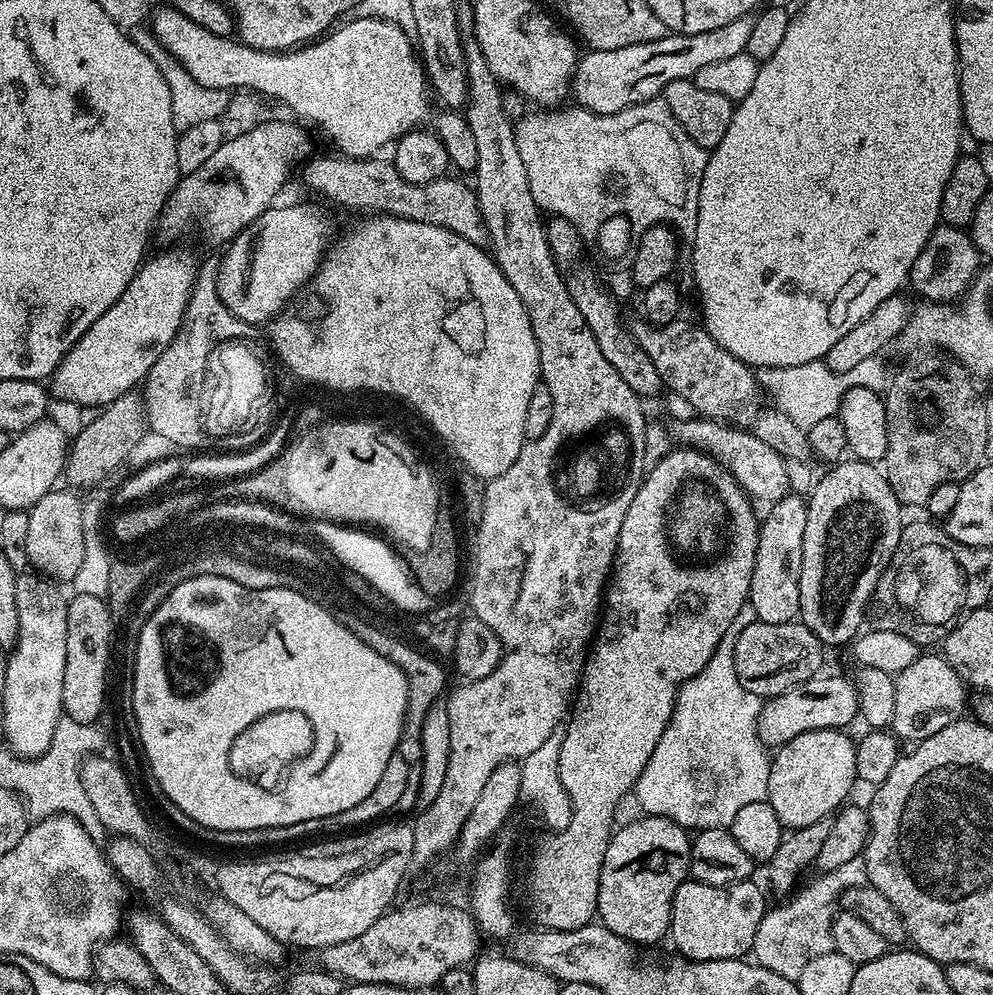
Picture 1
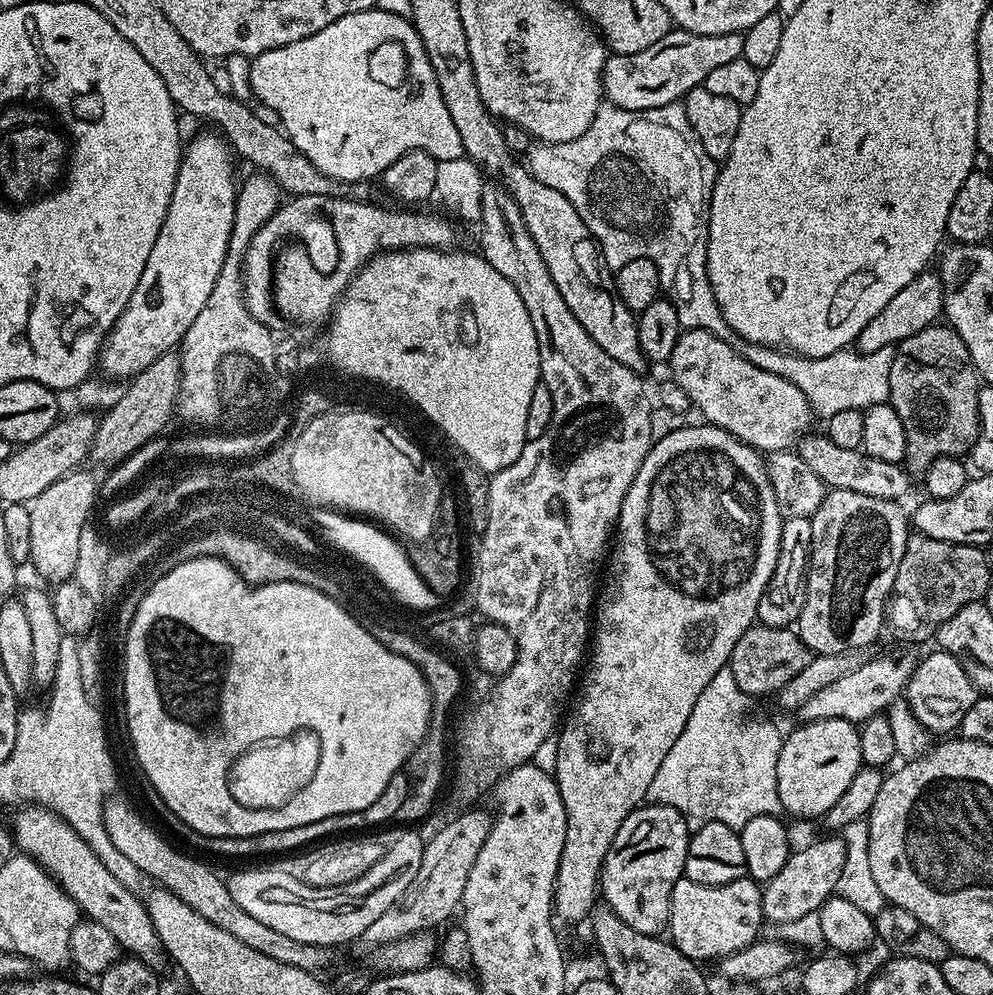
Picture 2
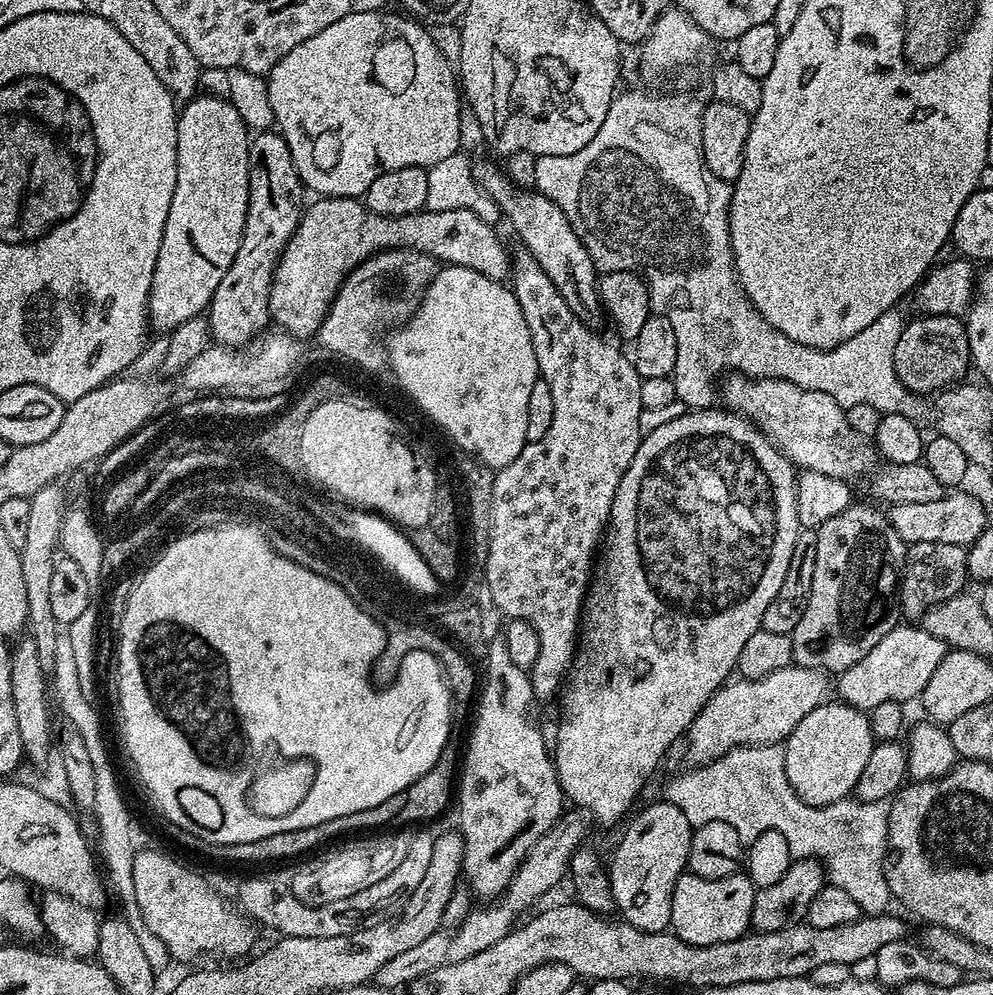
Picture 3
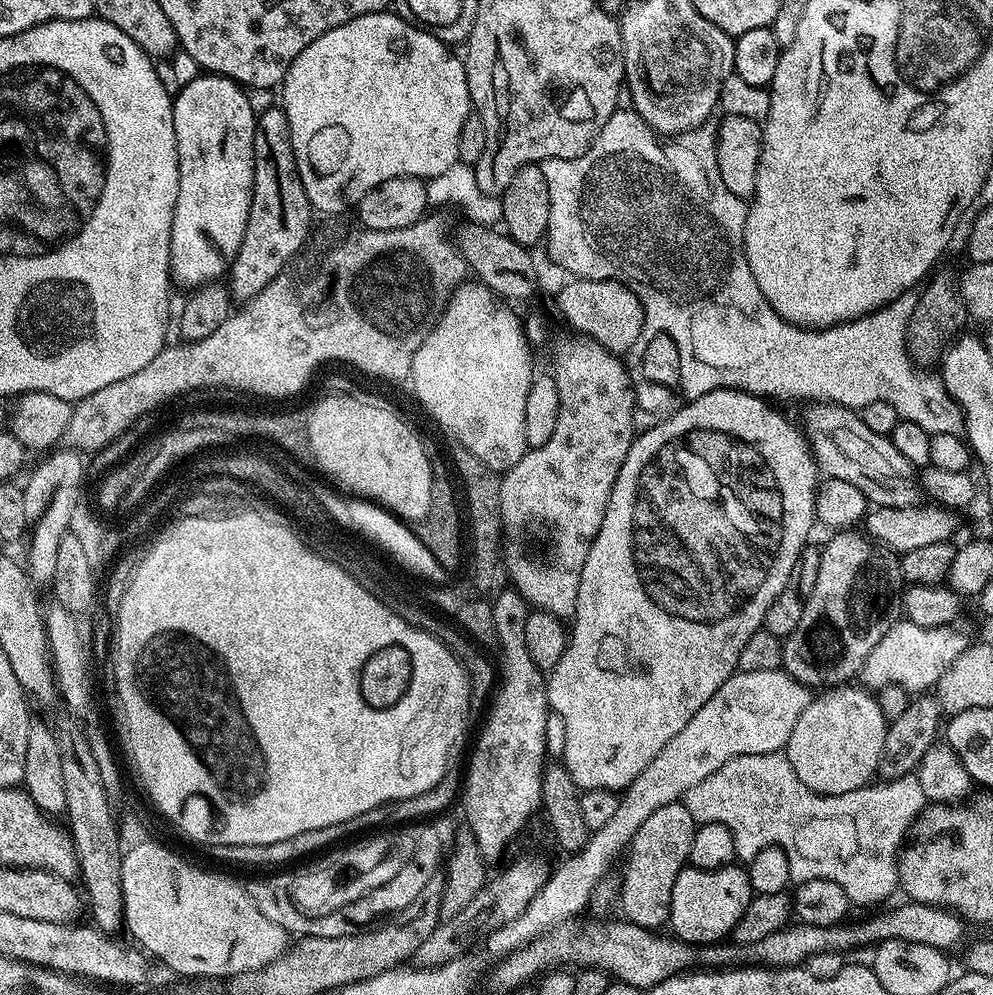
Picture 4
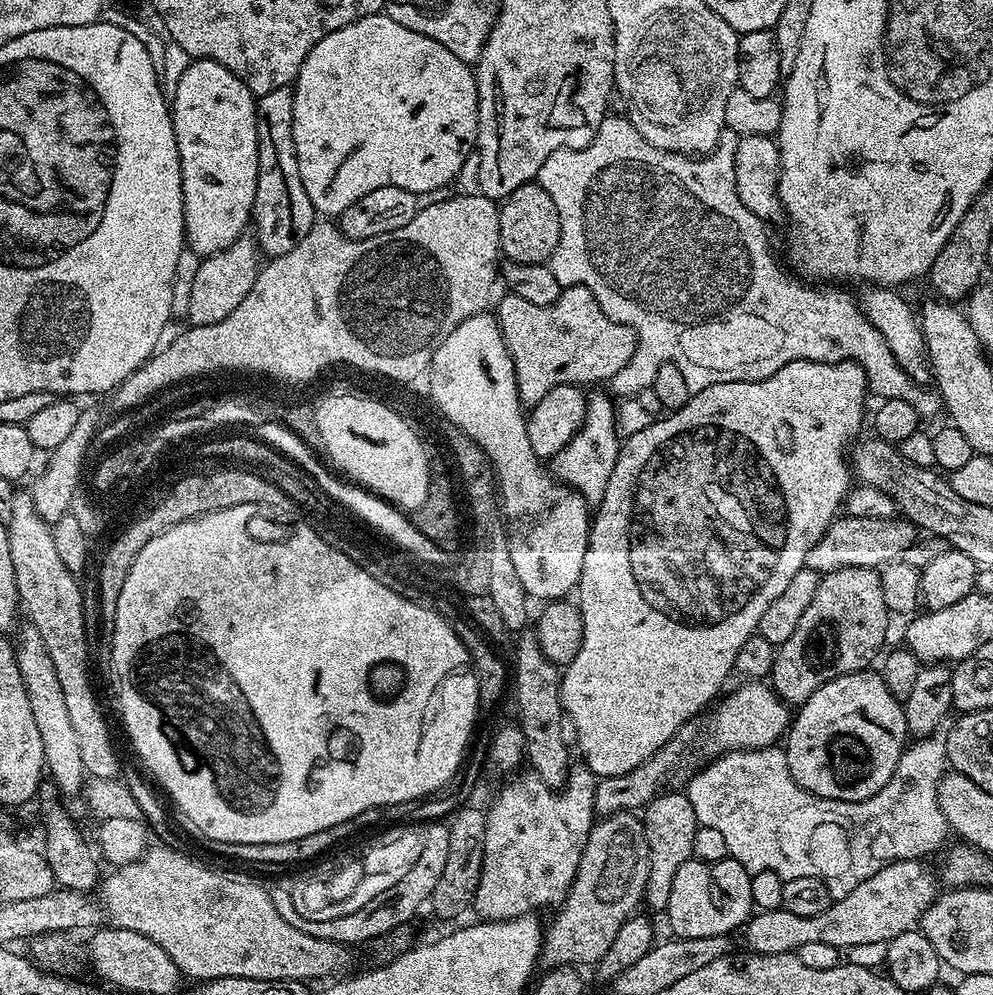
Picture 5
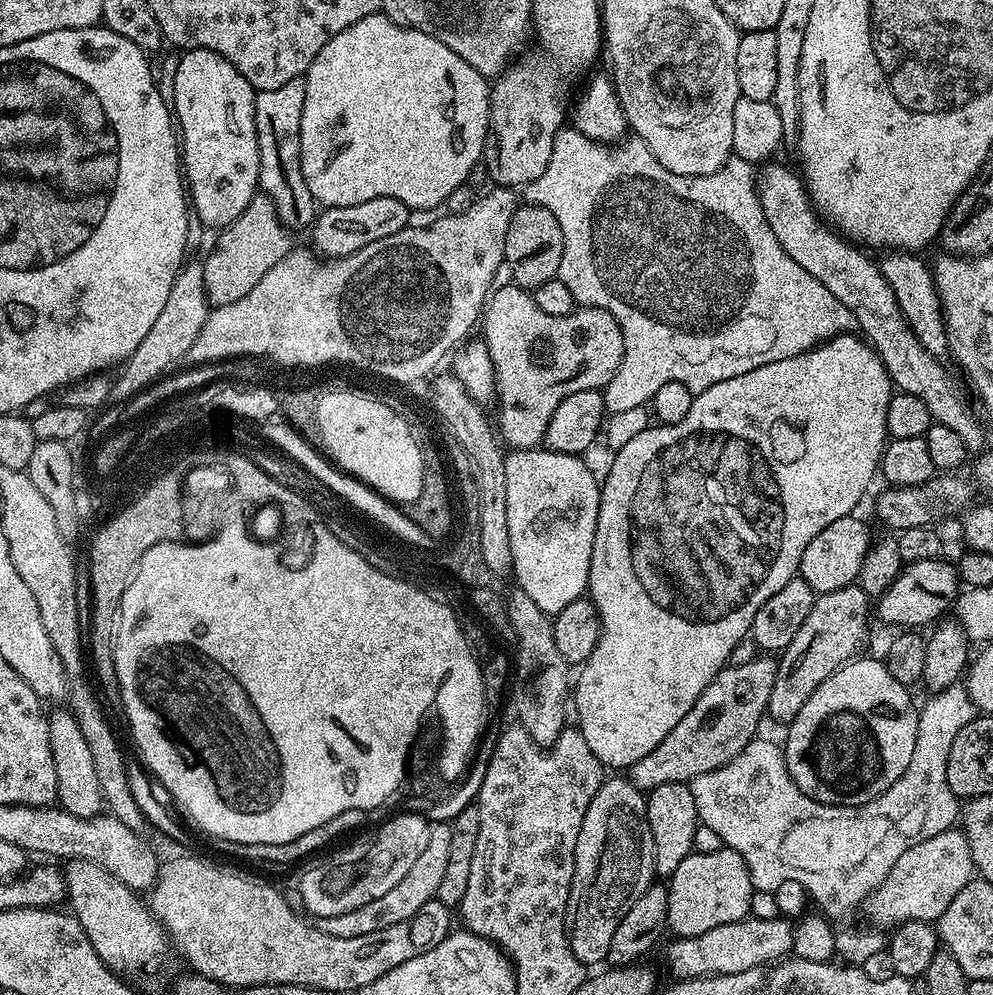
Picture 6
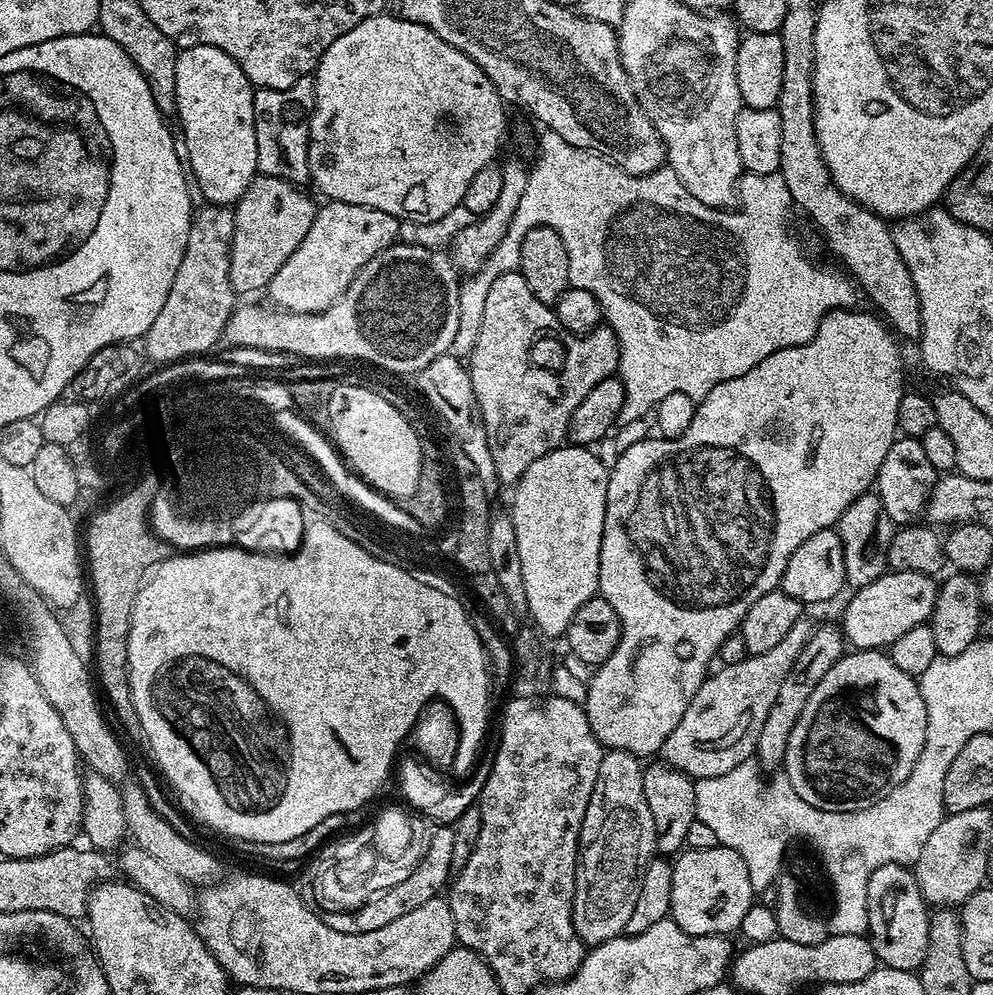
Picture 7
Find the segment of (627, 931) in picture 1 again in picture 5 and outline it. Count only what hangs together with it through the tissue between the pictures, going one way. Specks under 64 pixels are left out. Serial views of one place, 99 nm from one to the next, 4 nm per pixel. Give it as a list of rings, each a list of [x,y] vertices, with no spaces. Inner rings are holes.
[[[683,791],[667,792],[654,797],[642,812],[646,846],[649,848],[649,876],[643,903],[660,913],[667,909],[670,902],[670,886],[674,886],[674,874],[678,874],[678,866],[693,859],[694,834],[698,827],[694,806],[690,806],[687,794]]]

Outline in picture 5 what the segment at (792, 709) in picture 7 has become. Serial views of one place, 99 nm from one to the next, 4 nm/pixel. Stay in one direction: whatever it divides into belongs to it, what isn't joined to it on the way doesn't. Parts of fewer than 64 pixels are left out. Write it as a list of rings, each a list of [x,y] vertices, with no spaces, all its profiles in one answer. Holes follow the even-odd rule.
[[[839,568],[821,575],[818,591],[814,594],[814,602],[802,614],[794,634],[790,634],[787,642],[779,645],[776,661],[770,677],[771,687],[777,696],[789,706],[805,704],[826,682],[851,672],[862,672],[876,656],[876,647],[888,636],[888,619],[890,613],[886,606],[886,598],[882,594],[880,572],[875,568]]]

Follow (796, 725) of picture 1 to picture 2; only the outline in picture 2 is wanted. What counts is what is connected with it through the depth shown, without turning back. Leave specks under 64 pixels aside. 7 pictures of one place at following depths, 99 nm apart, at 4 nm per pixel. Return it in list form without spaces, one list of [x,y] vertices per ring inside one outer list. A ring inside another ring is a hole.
[[[896,652],[893,656],[880,656],[877,660],[865,659],[864,664],[858,666],[858,670],[850,670],[850,674],[818,690],[818,694],[810,694],[810,698],[806,698],[806,702],[798,710],[798,716],[801,716],[799,719],[807,722],[842,718],[859,725],[872,716],[881,715],[892,703],[905,695],[917,663],[918,656],[912,652]]]

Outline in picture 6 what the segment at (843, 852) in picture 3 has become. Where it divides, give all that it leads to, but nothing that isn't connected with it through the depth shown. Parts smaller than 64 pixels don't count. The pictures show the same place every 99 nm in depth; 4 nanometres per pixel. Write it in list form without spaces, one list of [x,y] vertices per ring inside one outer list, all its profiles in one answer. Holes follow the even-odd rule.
[[[960,686],[942,688],[929,696],[919,709],[914,758],[902,778],[878,798],[857,808],[818,802],[798,790],[790,778],[783,747],[754,738],[726,766],[690,781],[700,823],[718,833],[723,847],[742,854],[755,891],[775,893],[782,882],[798,882],[829,919],[846,915],[884,881],[910,846],[957,823],[958,800],[947,781],[947,756],[954,738],[977,710]]]

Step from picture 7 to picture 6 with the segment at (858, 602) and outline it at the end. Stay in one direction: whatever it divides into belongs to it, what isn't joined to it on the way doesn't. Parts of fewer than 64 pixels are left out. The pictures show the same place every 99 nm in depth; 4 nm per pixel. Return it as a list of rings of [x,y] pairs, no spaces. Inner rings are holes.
[[[944,558],[923,560],[913,564],[904,564],[892,584],[875,601],[874,612],[880,615],[884,624],[897,624],[897,629],[912,630],[918,625],[932,626],[953,607],[961,591],[960,577],[956,574],[955,563],[947,564]]]

